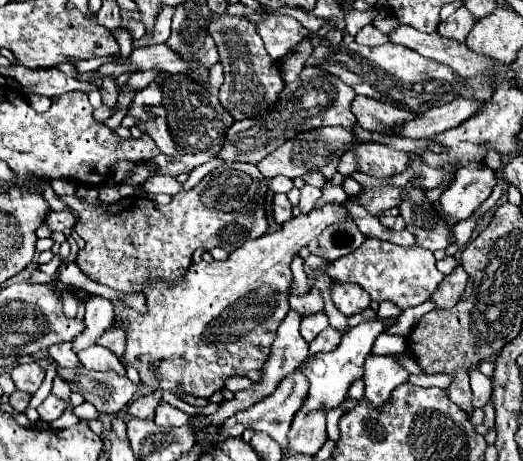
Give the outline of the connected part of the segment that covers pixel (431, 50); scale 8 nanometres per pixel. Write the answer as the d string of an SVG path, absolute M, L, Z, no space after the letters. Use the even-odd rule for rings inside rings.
M396 27L390 33L390 41L392 43L400 43L424 57L436 59L448 67L452 67L456 73L460 73L462 77L472 77L476 73L484 73L484 69L488 69L488 61L480 61L480 57L476 57L476 53L468 53L468 49L464 49L464 43L456 43L456 41L444 41L444 37L440 37L438 33L420 33L412 27Z

